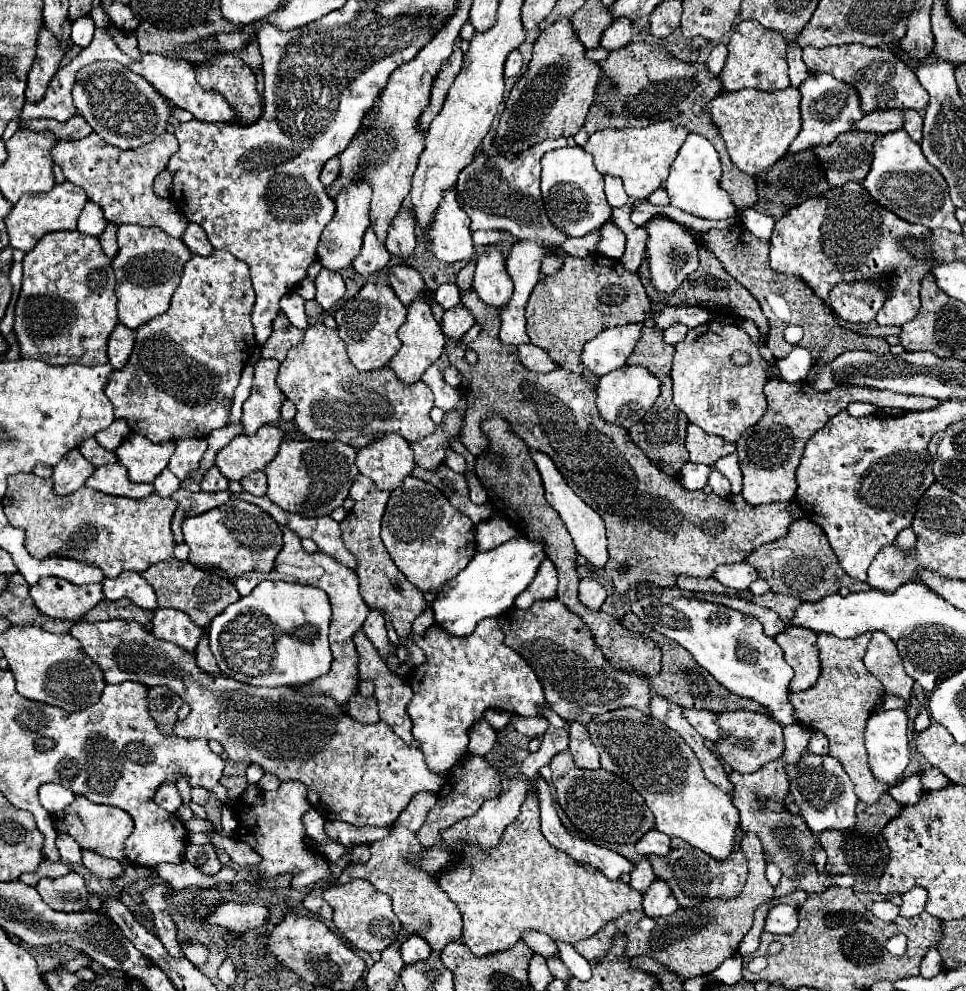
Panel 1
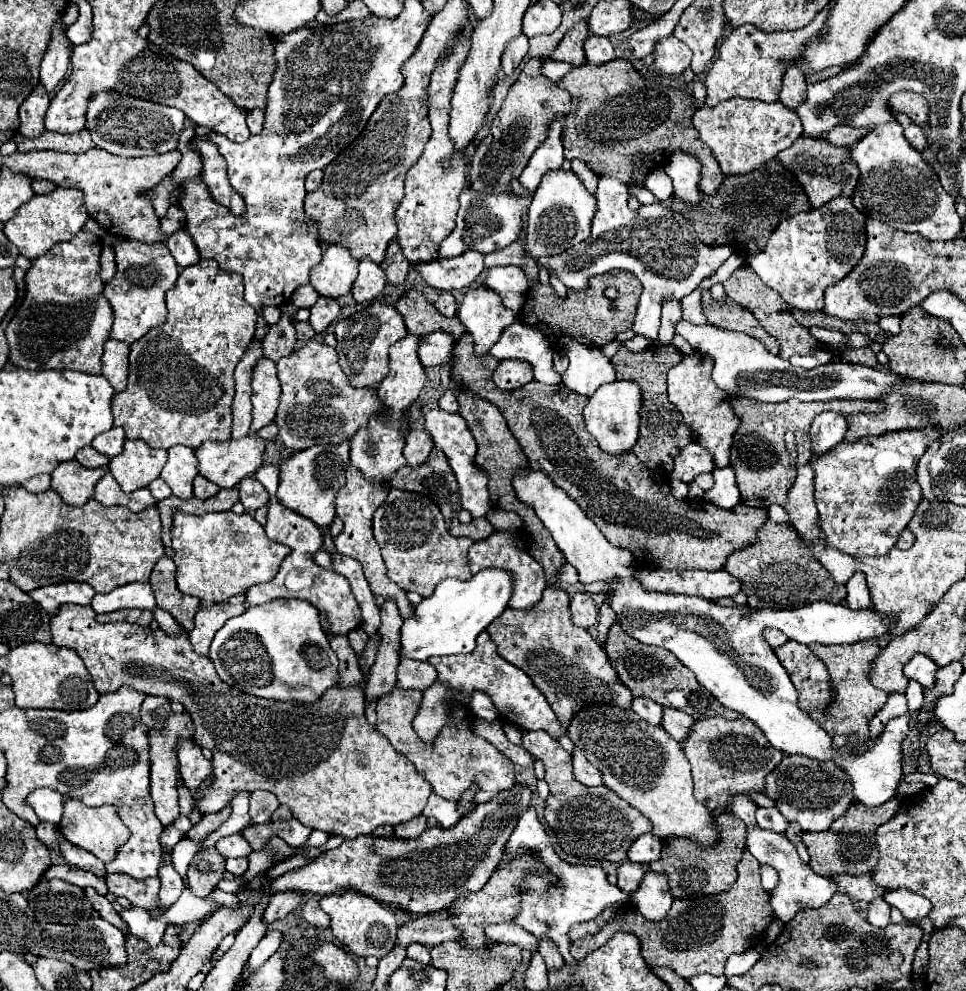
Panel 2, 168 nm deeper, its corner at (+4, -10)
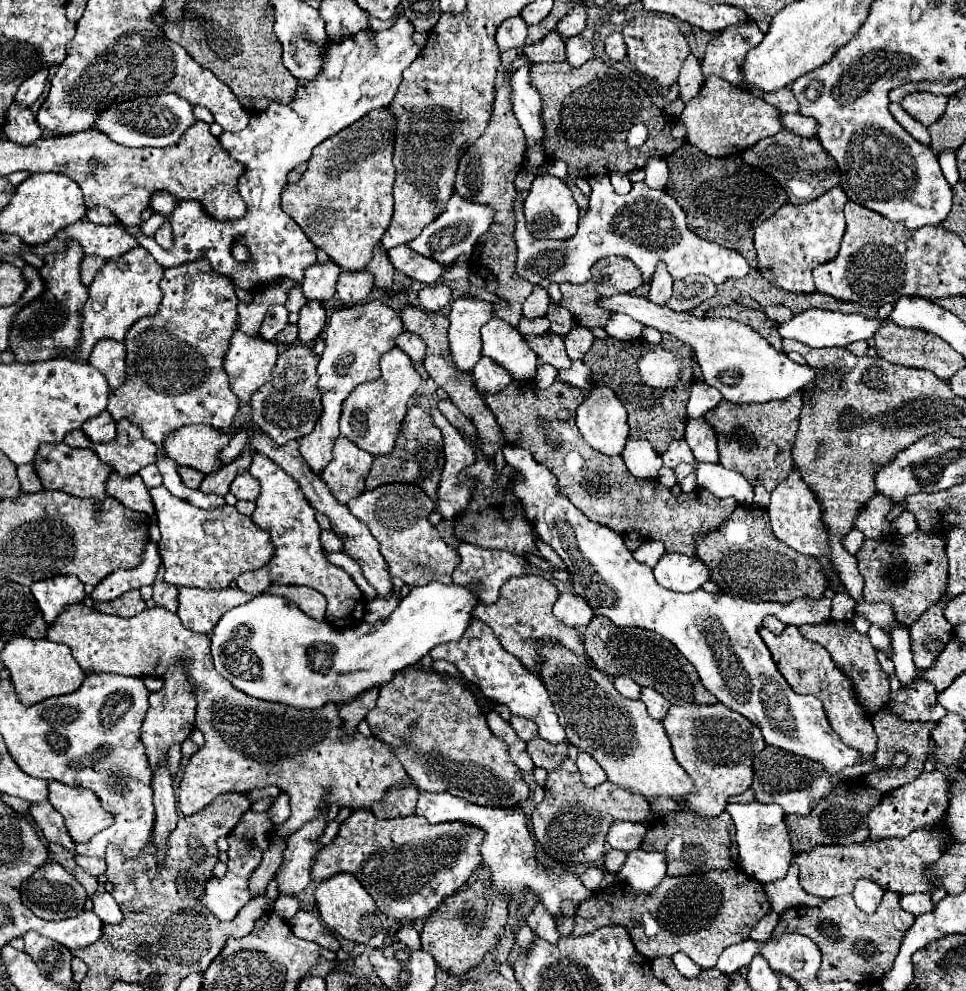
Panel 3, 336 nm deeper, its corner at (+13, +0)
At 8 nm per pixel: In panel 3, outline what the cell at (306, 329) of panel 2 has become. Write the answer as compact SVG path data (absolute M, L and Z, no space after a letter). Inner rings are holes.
M288 325L286 329L282 329L276 337L276 343L280 345L294 345L296 343L296 337L298 337L298 327L296 325Z

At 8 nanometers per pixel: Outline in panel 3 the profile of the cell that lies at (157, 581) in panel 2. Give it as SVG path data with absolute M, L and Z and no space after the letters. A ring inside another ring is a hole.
M160 567L158 575L154 579L154 585L152 585L154 595L152 595L152 599L160 607L166 607L168 611L176 611L176 607L178 607L178 587L166 583L162 577L164 577L164 567Z

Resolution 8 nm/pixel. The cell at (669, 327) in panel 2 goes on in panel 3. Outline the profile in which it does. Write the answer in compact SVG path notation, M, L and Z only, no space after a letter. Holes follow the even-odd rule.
M660 261L652 275L652 283L650 283L652 287L650 287L648 299L656 305L664 305L664 299L668 299L668 295L672 295L672 283L674 283L672 275L668 273L666 265Z

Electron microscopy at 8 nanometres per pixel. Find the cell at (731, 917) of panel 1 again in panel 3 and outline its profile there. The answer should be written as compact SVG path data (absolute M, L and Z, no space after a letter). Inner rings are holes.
M732 867L732 869L724 869L724 871L710 871L706 875L664 877L662 883L652 893L634 893L628 883L614 883L612 891L596 891L590 899L580 903L572 937L592 933L594 929L604 927L604 925L622 925L630 933L630 937L634 941L634 947L640 955L644 955L648 959L656 959L656 957L670 957L670 955L682 951L696 965L700 965L702 969L710 969L710 967L716 965L718 955L726 947L748 939L750 929L768 911L770 911L770 903L768 903L768 897L764 893L764 887L756 879L744 875L744 871L738 871L738 869ZM644 925L650 925L652 929L658 929L658 933L646 935Z

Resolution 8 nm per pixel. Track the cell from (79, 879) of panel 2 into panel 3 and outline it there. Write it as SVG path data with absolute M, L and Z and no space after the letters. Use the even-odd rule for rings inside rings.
M76 855L76 863L88 873L88 875L102 875L106 871L106 861L104 859L96 859L96 857L78 857Z

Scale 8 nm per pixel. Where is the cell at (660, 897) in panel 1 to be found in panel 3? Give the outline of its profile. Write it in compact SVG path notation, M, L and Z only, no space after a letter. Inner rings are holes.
M644 849L628 851L618 877L636 893L648 893L666 877L666 855Z

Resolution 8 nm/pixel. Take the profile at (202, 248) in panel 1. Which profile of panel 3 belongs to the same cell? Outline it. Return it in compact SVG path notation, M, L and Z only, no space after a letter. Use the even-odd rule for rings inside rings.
M164 221L164 223L158 227L158 231L154 233L154 239L156 239L156 243L158 243L160 247L164 247L164 249L168 249L168 247L172 245L172 229L170 229L170 223L168 223L168 221Z

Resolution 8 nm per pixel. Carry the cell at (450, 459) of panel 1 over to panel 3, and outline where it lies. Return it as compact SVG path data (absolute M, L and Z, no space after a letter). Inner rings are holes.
M292 345L278 355L278 363L272 369L272 381L266 383L250 397L252 421L272 437L278 445L292 439L306 437L320 417L320 397L316 391L316 363L320 357L312 353L308 345Z

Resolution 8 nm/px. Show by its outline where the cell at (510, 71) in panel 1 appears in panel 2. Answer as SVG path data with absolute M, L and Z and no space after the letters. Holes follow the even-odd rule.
M521 33L519 37L515 37L511 41L511 45L507 45L505 53L503 53L503 63L501 63L501 71L505 75L513 75L513 71L519 67L519 63L525 59L529 51L529 45L527 45L527 37Z

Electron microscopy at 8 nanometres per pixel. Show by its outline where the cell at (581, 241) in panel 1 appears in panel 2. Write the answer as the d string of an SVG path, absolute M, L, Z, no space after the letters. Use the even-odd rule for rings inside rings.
M465 251L451 259L439 259L429 263L417 263L415 269L423 275L423 279L437 289L465 289L469 287L477 275L483 271L485 255L479 251Z

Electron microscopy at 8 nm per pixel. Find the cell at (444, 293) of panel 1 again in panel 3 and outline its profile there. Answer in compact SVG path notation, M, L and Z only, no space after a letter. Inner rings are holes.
M434 283L434 285L426 285L424 289L418 291L418 299L424 311L442 311L444 307L450 305L452 301L452 289L446 283Z

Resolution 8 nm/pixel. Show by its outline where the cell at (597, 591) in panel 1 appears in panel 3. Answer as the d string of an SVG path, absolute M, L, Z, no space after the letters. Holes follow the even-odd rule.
M562 593L554 603L554 617L574 629L582 629L594 617L590 605L574 593Z

